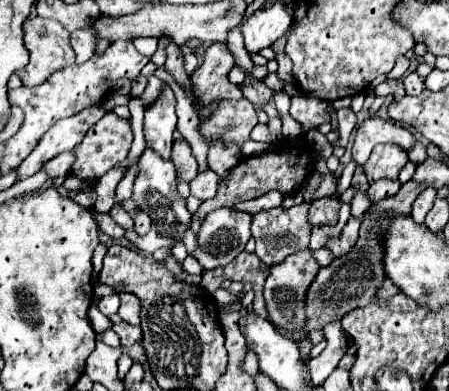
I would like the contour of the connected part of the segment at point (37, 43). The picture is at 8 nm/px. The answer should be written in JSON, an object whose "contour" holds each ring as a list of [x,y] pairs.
{"contour":[[[40,17],[26,19],[24,45],[30,51],[30,63],[16,73],[26,87],[36,87],[36,85],[44,83],[54,71],[60,71],[62,67],[68,67],[74,63],[74,49],[70,45],[70,33],[54,19],[40,19]]]}

